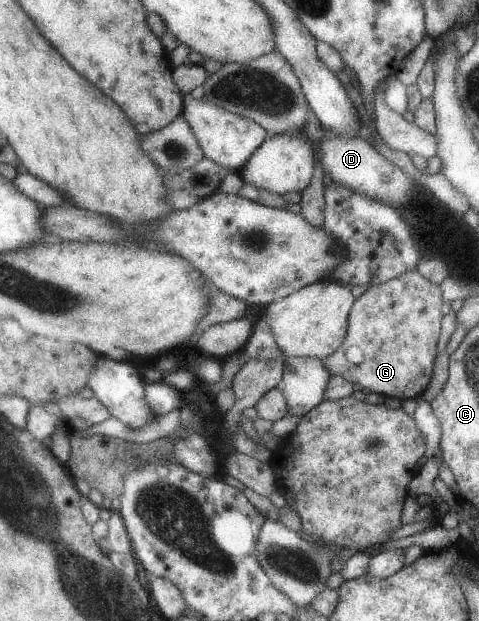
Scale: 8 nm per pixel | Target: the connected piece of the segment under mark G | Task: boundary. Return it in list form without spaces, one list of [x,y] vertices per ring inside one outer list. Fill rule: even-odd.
[[[417,269],[396,276],[383,284],[371,286],[352,305],[342,346],[334,354],[323,358],[323,363],[332,375],[343,376],[353,384],[356,382],[363,388],[369,388],[372,393],[400,399],[401,402],[405,399],[418,399],[432,380],[435,359],[439,353],[437,344],[443,318],[441,314],[443,302],[440,284],[430,282]],[[354,345],[360,348],[360,362],[356,364],[345,357],[346,349]]]

